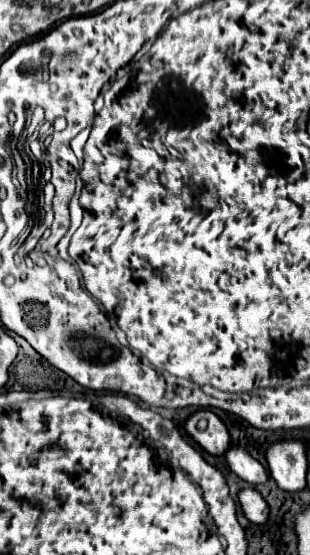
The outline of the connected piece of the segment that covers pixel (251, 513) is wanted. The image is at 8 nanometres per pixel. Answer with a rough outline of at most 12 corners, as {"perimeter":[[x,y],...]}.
{"perimeter":[[253,488],[239,492],[243,514],[253,524],[267,524],[269,506]]}

